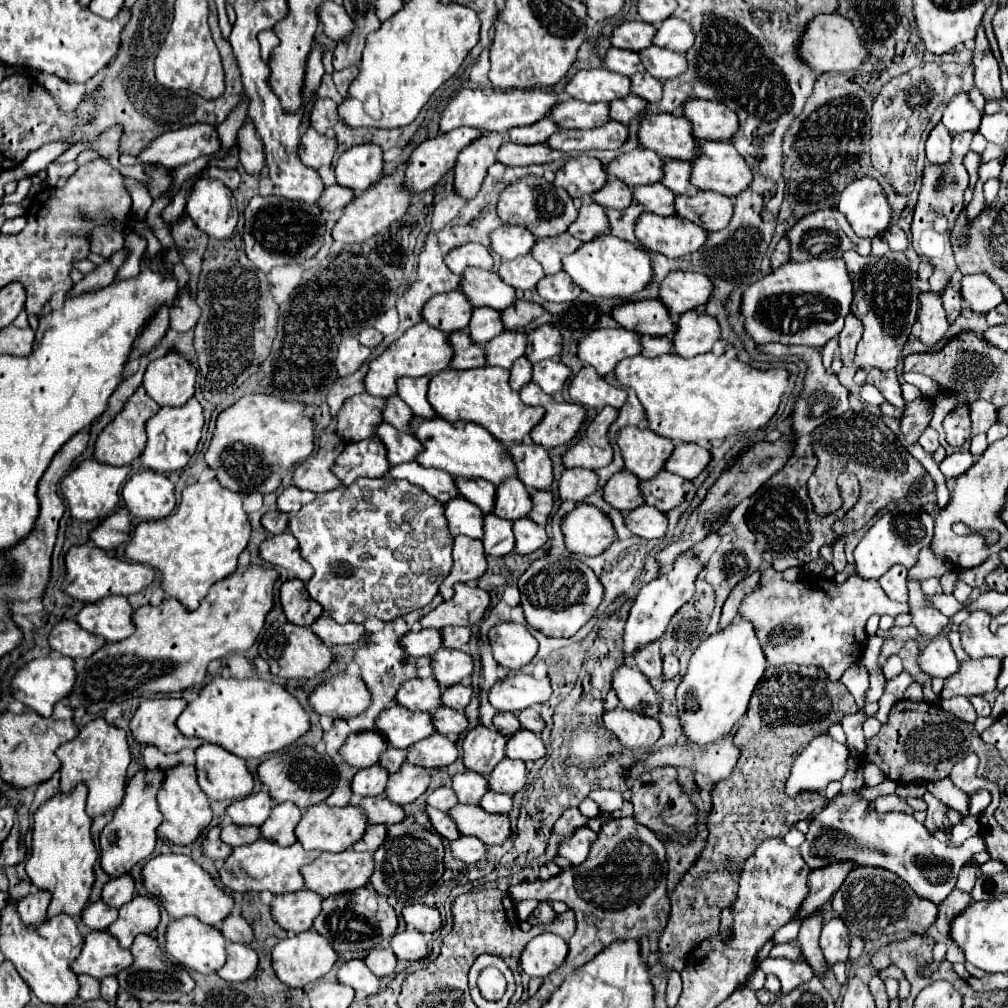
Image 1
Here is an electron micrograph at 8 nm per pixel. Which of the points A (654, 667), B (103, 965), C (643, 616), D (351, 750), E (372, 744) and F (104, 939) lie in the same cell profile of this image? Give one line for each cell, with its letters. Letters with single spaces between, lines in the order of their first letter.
A
B F
C
D E

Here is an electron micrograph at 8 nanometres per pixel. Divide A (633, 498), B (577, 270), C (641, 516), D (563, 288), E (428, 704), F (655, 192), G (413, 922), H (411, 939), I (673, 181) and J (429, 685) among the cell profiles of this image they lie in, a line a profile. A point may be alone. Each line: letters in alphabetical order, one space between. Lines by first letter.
A
B
C
D
E J
F
G
H
I

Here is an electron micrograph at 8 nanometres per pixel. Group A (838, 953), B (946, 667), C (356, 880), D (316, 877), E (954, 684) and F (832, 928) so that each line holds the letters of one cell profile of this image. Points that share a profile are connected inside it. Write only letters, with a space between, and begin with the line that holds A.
A F
B
C D
E

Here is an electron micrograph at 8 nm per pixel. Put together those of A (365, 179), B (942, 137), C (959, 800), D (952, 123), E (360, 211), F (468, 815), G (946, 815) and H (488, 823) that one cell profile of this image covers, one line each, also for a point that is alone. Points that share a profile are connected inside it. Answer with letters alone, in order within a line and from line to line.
A
B
C
D
E
F H
G

